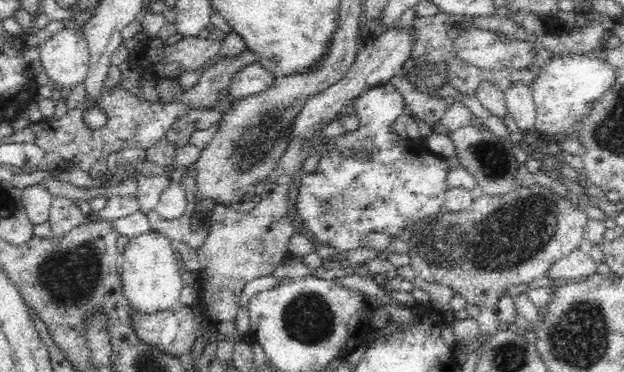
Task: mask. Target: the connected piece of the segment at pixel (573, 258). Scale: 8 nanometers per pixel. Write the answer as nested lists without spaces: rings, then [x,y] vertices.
[[[585,246],[575,249],[569,255],[555,263],[547,277],[555,284],[563,283],[565,279],[589,277],[597,271],[598,264],[585,251]]]

